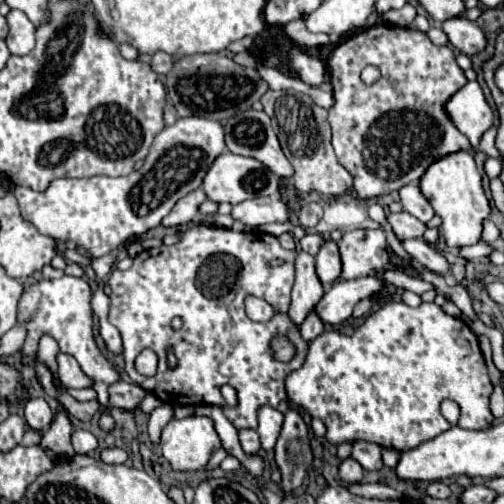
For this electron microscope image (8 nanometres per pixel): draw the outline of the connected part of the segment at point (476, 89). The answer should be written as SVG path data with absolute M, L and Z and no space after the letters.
M470 81L464 85L446 105L448 115L452 117L454 125L470 139L472 147L476 149L486 129L494 125L494 113L482 93L478 81Z

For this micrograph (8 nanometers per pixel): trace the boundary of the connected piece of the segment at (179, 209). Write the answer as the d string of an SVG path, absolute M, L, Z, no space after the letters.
M196 189L192 193L188 193L186 197L182 197L174 209L162 219L164 227L176 227L176 225L186 225L190 223L196 215L198 215L198 207L206 201L206 193L202 189Z

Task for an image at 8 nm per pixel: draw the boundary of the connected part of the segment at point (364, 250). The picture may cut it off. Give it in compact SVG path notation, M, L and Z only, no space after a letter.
M354 229L346 231L340 239L342 255L342 277L356 279L366 275L378 275L380 269L392 267L388 261L388 251L384 243L382 229Z

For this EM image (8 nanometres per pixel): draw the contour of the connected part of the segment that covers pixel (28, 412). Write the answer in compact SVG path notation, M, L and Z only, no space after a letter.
M32 397L26 401L24 405L24 417L26 417L26 423L36 429L36 431L48 431L52 419L54 419L54 413L52 409L48 407L46 399L42 397Z

